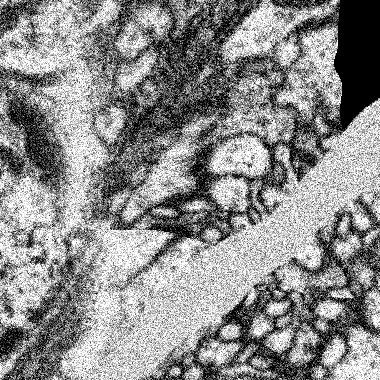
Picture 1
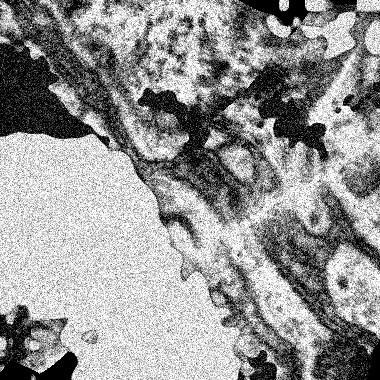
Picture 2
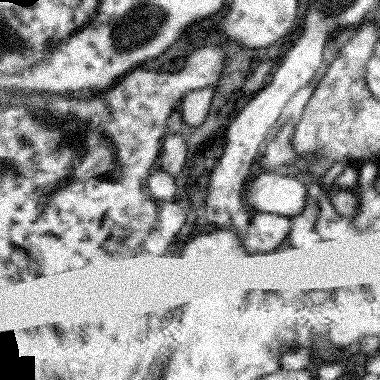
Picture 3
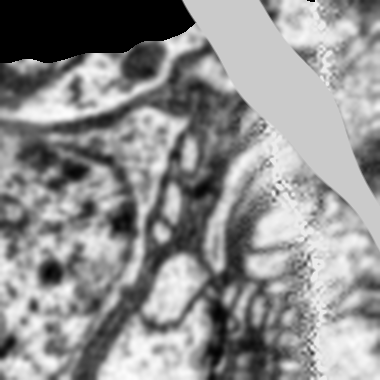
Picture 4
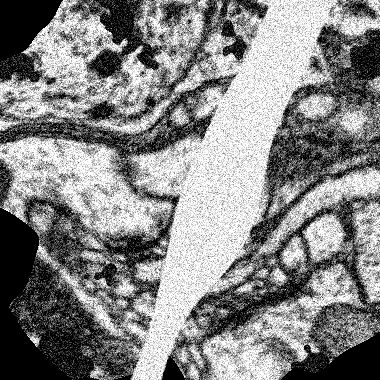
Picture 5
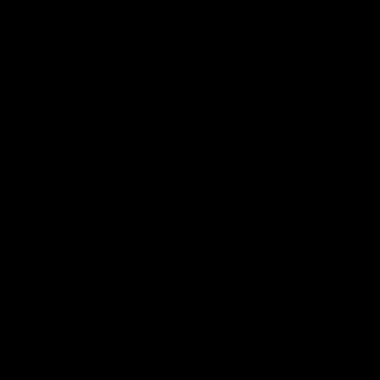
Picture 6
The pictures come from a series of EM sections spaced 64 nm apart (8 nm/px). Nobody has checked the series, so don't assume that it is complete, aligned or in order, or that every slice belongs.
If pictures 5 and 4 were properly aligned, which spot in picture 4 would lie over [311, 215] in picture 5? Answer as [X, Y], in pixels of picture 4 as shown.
[253, 233]

